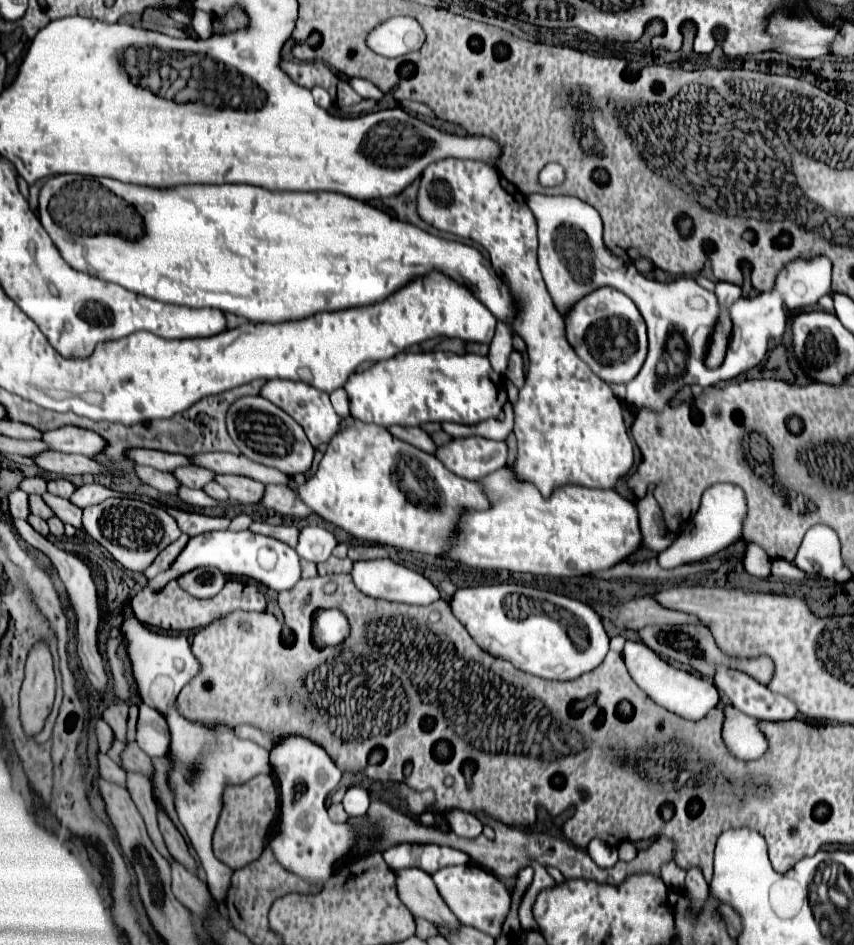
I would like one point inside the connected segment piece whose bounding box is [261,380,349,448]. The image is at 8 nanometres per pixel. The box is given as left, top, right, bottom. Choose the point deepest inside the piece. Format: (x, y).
(312, 408)

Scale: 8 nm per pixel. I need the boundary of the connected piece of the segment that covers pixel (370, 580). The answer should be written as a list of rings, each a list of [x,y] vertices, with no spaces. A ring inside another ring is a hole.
[[[389,558],[385,560],[365,560],[365,562],[353,562],[353,570],[351,570],[353,582],[355,586],[371,596],[371,598],[381,598],[387,602],[403,602],[403,604],[415,604],[415,606],[425,606],[431,604],[435,600],[441,598],[439,590],[421,574],[409,570],[403,564],[397,564]]]

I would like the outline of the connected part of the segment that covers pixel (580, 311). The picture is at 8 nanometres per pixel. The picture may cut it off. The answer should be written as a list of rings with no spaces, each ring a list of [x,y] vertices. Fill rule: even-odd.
[[[603,288],[579,300],[565,318],[567,338],[581,360],[605,382],[629,382],[635,378],[648,352],[647,326],[635,302],[615,288]]]

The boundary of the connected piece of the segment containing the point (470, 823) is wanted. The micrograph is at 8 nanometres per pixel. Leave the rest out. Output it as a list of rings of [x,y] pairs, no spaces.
[[[453,810],[447,814],[447,822],[449,822],[451,830],[463,838],[477,838],[483,832],[483,824],[469,812]]]

